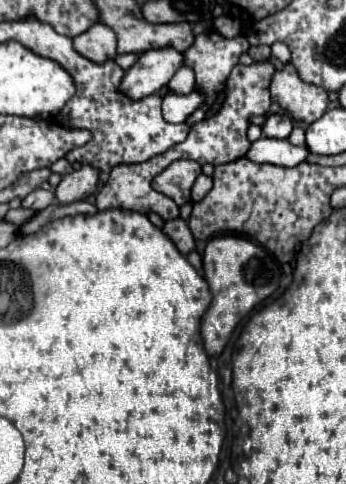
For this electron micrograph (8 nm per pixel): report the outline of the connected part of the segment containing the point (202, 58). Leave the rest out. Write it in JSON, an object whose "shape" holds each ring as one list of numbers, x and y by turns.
{"shape":[[210,32,210,34,198,34,194,44,184,52,184,64,190,66,194,72,196,72,196,86,202,88,202,92,206,94,206,104,196,110,188,120,186,124,196,124,204,118,204,112,208,110,208,106,214,102,216,94,224,88,224,82,228,78,228,74,232,72,232,68,238,64,240,56,248,52,248,40,244,36,238,36,238,38,224,38,220,36,218,32]]}

